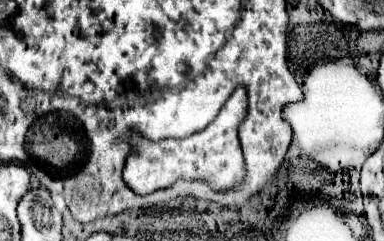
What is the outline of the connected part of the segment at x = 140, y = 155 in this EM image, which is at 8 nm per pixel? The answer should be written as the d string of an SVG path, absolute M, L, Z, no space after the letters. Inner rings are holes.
M236 87L228 101L222 105L214 121L184 139L162 139L150 141L138 133L130 135L128 143L134 151L124 161L124 183L138 195L148 195L158 189L170 189L178 179L184 181L204 181L210 185L212 191L226 193L244 183L246 169L242 147L238 141L238 127L246 119L248 109L248 95L244 87Z

